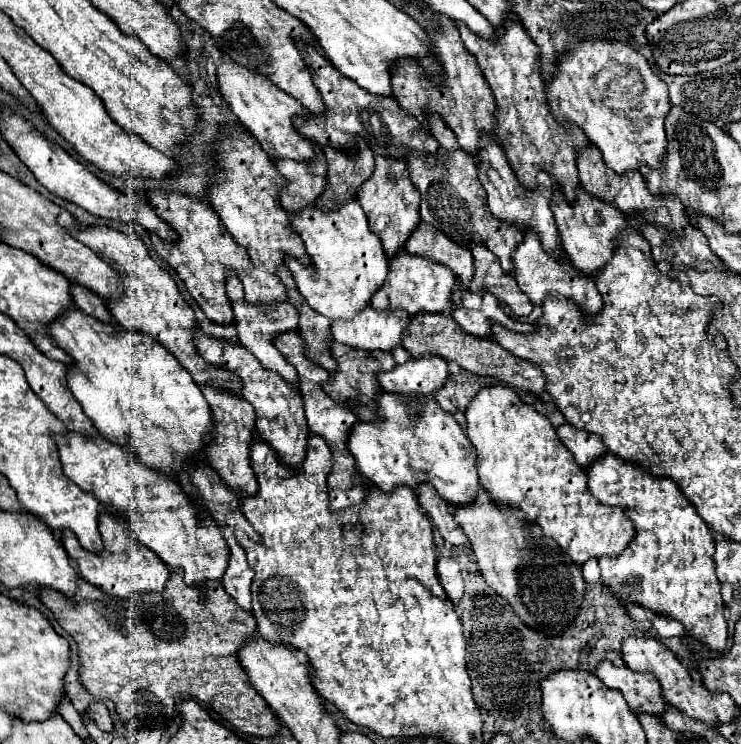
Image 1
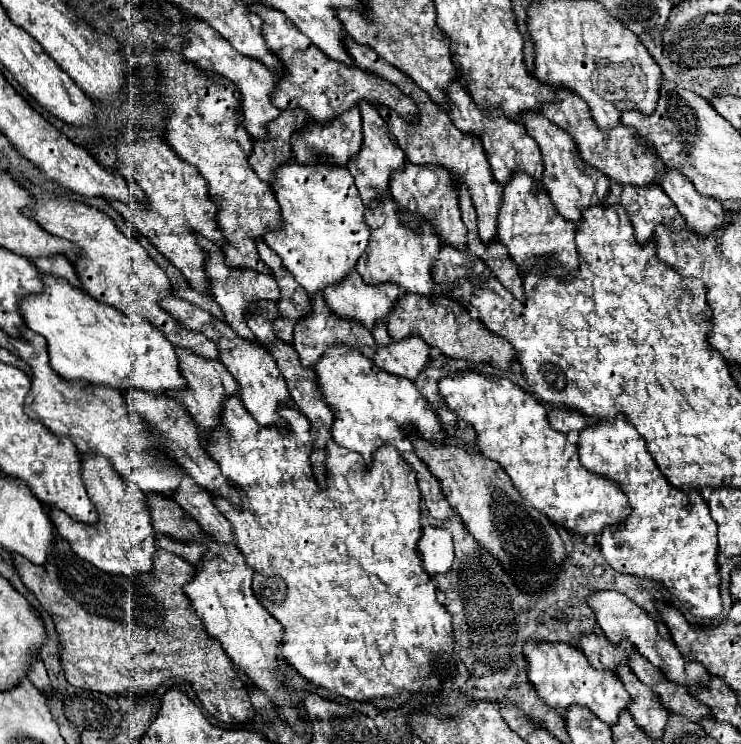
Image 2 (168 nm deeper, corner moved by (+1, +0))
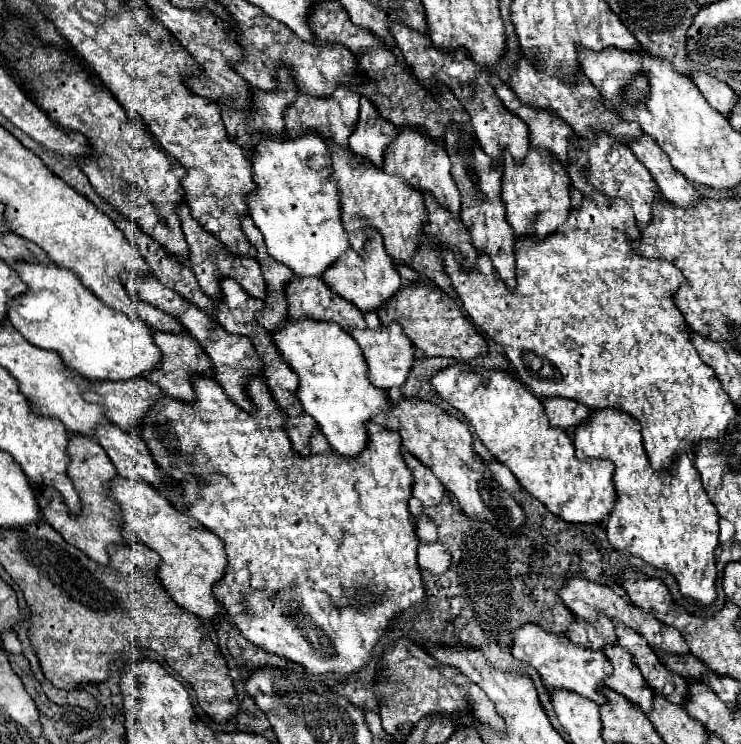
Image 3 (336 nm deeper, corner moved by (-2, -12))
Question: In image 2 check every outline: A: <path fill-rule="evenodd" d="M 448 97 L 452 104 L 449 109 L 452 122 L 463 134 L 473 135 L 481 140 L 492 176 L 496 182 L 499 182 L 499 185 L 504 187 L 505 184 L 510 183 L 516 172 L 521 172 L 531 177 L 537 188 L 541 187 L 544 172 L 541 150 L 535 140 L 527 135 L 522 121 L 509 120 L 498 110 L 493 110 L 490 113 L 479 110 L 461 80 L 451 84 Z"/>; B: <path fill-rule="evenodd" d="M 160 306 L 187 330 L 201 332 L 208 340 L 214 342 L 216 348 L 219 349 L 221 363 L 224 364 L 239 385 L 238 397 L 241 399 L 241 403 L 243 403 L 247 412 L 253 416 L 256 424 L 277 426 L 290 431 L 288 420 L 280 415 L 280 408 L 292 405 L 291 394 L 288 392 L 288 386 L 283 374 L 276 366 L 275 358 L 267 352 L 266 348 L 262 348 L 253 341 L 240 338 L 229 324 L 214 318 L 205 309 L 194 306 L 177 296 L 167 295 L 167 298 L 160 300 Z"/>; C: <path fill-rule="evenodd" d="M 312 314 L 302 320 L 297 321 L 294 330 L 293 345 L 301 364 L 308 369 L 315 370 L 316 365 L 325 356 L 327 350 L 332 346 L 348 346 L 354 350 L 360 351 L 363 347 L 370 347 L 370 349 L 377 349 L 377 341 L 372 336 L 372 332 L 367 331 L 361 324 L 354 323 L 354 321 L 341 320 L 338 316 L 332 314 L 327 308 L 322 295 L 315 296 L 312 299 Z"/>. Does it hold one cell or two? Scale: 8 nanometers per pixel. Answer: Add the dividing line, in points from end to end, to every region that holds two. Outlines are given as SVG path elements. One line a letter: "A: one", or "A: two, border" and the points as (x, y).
A: one
B: one
C: one

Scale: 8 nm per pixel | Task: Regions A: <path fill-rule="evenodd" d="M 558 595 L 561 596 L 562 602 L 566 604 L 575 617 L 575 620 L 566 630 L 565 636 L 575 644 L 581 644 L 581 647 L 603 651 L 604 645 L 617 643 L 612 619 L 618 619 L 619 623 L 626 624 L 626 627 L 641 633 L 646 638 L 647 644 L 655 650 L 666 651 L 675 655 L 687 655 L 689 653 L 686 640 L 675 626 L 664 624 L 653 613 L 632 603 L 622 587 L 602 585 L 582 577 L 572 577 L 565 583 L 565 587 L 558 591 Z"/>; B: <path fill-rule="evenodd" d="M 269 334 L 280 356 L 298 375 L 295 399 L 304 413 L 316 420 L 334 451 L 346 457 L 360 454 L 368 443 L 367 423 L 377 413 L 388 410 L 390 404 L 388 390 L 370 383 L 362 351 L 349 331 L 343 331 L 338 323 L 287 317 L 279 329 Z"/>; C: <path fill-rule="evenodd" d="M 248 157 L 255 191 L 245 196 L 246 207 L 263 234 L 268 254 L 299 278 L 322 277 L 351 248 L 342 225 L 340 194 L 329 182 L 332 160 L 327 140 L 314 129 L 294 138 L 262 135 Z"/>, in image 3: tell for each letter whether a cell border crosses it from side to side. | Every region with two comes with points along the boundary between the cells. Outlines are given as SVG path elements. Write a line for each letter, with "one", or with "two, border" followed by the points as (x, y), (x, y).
A: two, border (575, 617), (583, 618), (588, 622), (594, 622), (601, 614), (604, 614), (611, 619)
B: one
C: one

